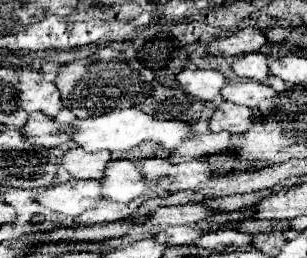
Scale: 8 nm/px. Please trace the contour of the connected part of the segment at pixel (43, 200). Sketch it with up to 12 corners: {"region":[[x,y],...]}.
{"region":[[69,180],[33,196],[35,202],[79,216],[99,200],[97,180]]}

